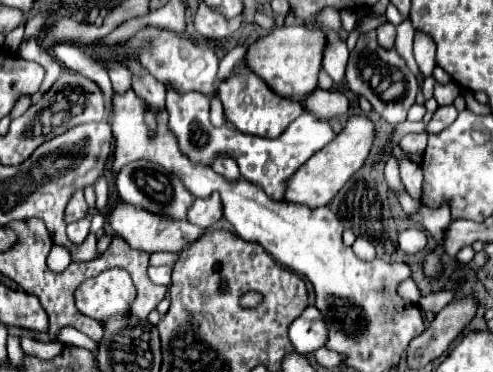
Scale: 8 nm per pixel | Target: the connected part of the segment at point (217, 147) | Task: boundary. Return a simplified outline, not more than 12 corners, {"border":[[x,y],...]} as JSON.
{"border":[[166,88],[170,130],[190,160],[216,154],[282,200],[288,178],[336,138],[302,112],[282,136],[212,126],[210,96]]}

